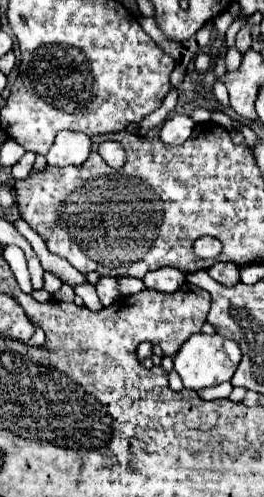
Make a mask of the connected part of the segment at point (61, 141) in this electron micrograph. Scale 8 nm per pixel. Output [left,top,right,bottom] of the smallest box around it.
[46,131,93,165]

